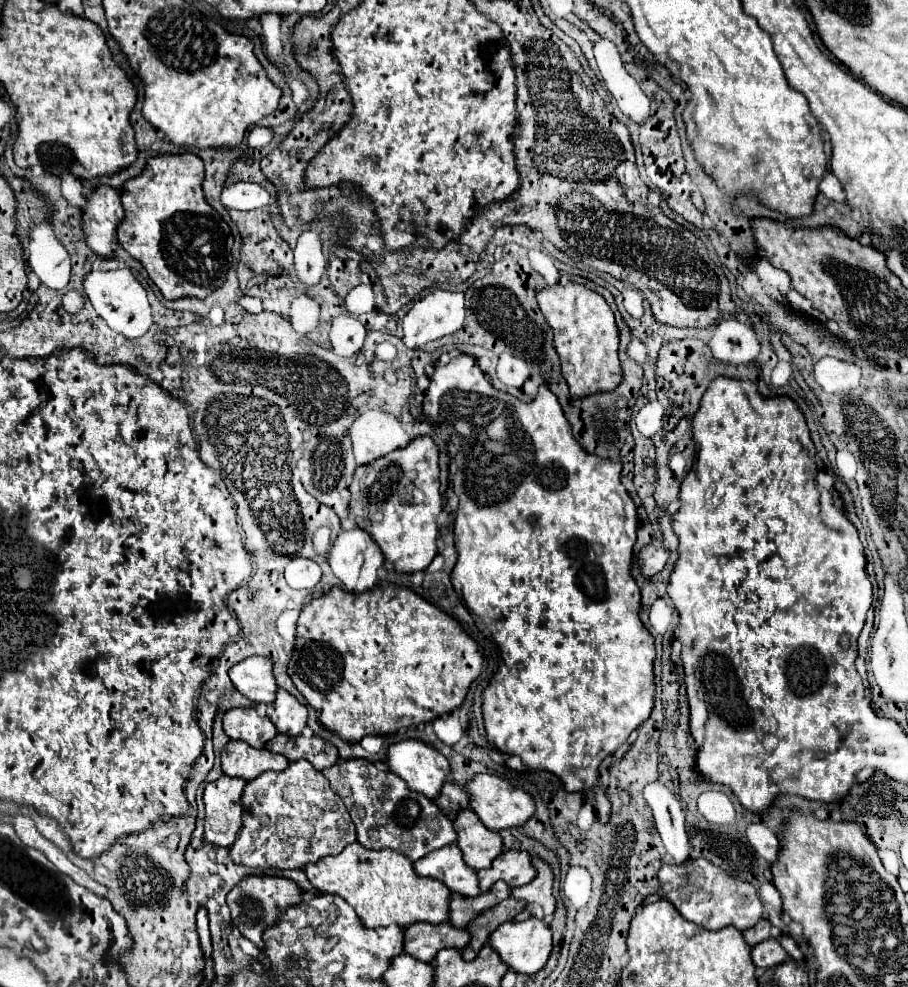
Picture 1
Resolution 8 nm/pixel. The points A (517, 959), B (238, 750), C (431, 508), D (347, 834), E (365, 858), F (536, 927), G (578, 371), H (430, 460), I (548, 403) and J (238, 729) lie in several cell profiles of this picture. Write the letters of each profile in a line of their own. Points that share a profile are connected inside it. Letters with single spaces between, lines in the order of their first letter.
A F
B
C H
D
E
G
I
J

